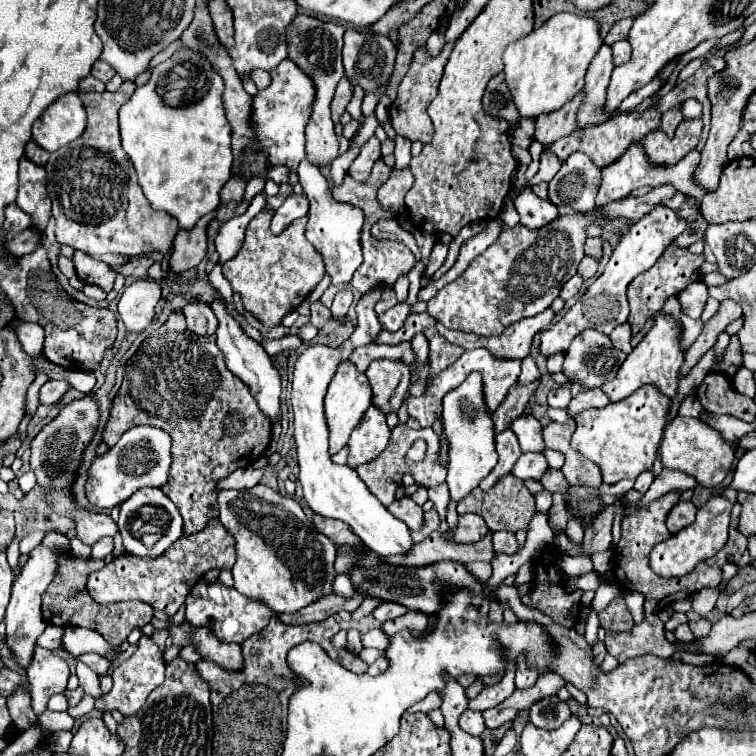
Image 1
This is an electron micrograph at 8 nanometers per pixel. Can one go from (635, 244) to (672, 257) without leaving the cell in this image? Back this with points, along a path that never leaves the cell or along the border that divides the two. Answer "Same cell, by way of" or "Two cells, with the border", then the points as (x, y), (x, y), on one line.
Two cells, with the border (628, 320), (630, 316), (630, 306), (627, 300), (628, 285), (640, 273), (653, 267), (662, 256), (665, 248), (674, 242)

